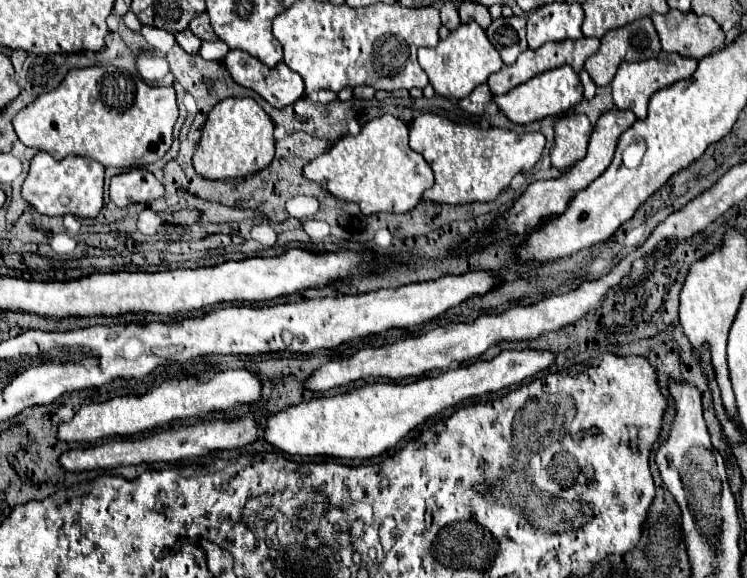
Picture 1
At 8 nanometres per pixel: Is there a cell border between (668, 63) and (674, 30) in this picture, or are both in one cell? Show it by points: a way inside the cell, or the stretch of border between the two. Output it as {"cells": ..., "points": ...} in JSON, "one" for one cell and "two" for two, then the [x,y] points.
{"cells":"two","points":[[662,51],[668,53],[677,53],[681,56],[691,57],[692,59],[698,61]]}

